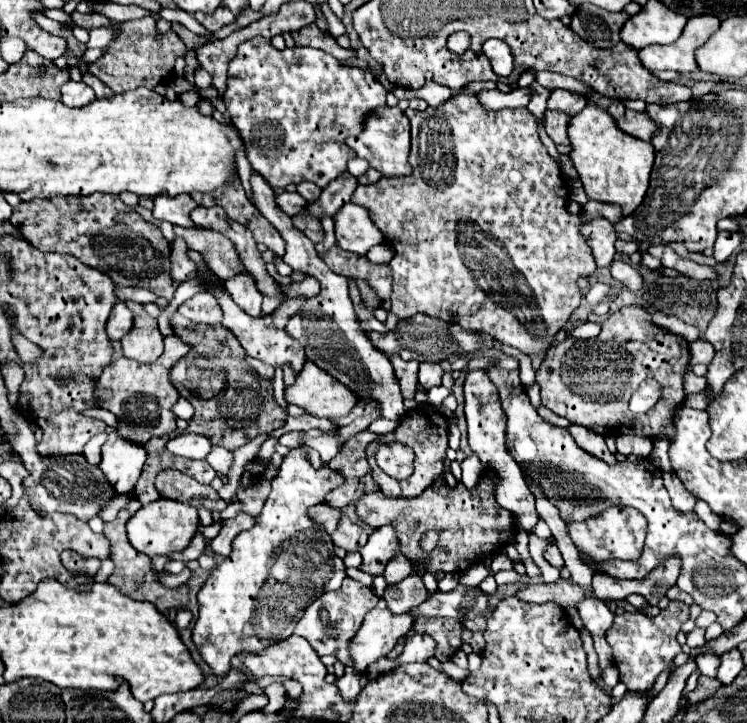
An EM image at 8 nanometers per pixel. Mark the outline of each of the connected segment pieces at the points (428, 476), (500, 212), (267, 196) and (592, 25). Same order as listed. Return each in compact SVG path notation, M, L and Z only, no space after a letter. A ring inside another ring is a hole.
M419 404L415 410L409 410L405 414L405 418L399 420L399 426L407 428L405 430L405 442L409 446L413 446L413 452L415 452L415 472L413 472L413 476L409 476L407 480L395 480L389 478L377 466L374 455L370 454L368 456L368 462L373 478L383 493L395 496L395 498L397 496L411 498L411 496L420 495L427 486L431 486L437 480L437 476L443 474L443 460L445 460L445 452L449 448L449 440L447 440L449 438L449 422L443 414L439 414L439 410L433 404Z
M455 94L451 96L447 102L443 102L437 108L427 108L423 112L419 110L405 110L405 116L411 122L411 166L413 166L413 174L405 176L405 178L381 178L377 184L369 184L369 186L357 186L357 190L351 196L351 202L357 206L363 206L369 210L371 220L375 222L375 226L383 232L385 240L393 246L395 256L389 262L391 270L393 270L393 292L391 292L391 312L399 318L399 320L409 320L415 314L425 314L431 318L439 318L445 320L449 324L459 324L463 330L471 330L471 332L479 332L479 334L489 334L517 350L521 350L523 354L531 356L535 352L545 352L549 348L549 344L553 342L555 334L565 326L565 322L569 320L569 316L573 314L573 310L577 310L581 306L583 294L577 286L577 280L581 276L593 276L597 266L595 260L591 256L589 246L585 244L585 238L579 234L579 228L593 220L593 218L604 217L615 223L623 218L621 208L616 204L605 204L594 200L588 200L583 206L581 214L569 214L567 212L567 202L569 202L569 190L567 184L561 176L559 166L555 164L555 160L547 154L545 146L539 140L537 134L537 122L533 118L533 114L527 108L503 108L503 110L489 110L485 106L481 106L481 102L477 100L477 96L467 96L467 94Z
M251 174L251 192L253 192L251 202L279 230L279 234L287 242L287 252L283 260L293 270L299 270L305 276L313 276L321 284L321 294L307 300L299 308L299 312L293 318L289 318L287 334L291 338L297 338L305 346L307 360L315 362L321 370L337 378L341 384L349 386L361 400L369 400L369 398L379 400L383 404L383 410L381 410L383 418L389 418L389 420L401 418L405 414L405 408L403 408L403 396L399 392L399 380L393 374L393 366L389 358L381 354L381 350L377 350L373 342L369 342L367 332L363 330L363 326L359 324L355 316L355 310L349 298L349 278L339 276L325 266L325 262L317 256L313 242L293 226L287 214L281 214L281 208L275 202L275 192L265 182L265 178L261 178L261 174Z
M581 4L571 16L571 30L597 48L611 48L621 40L619 32L627 18L627 12L607 12L593 4Z

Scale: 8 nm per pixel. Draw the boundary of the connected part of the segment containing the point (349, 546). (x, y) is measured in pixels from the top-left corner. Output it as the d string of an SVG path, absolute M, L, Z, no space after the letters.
M341 516L339 526L337 526L337 530L333 532L331 540L333 540L335 546L341 546L341 548L345 548L345 550L357 550L357 546L359 546L357 540L359 540L361 532L363 532L361 526L353 524L347 516Z

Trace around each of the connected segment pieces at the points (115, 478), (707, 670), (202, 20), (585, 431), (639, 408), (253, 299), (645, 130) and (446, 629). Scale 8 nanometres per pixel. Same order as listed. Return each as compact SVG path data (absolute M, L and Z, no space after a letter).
M109 434L107 442L103 444L99 468L117 494L129 494L143 472L145 458L147 452L143 446L137 446L117 434Z
M715 654L697 656L697 668L699 668L699 672L703 676L715 678L717 676L717 668L719 668L719 656L715 656Z
M219 6L213 14L205 14L205 12L195 12L193 14L195 16L195 20L199 22L199 24L203 24L207 30L219 30L219 28L223 28L225 24L229 24L229 22L233 22L235 20L235 16L233 16L233 12L227 8L227 6Z
M571 424L571 426L569 426L569 432L573 434L573 438L575 438L575 442L577 442L579 448L583 448L583 450L587 450L589 454L605 460L607 464L615 464L615 462L617 462L615 456L609 452L607 444L605 444L605 436L593 432L593 430L589 430L589 428L577 426L577 424Z
M645 380L641 382L641 386L633 392L631 400L629 400L629 409L631 412L649 412L655 402L661 396L661 386L653 380Z
M239 274L239 276L225 280L225 288L231 294L231 298L235 300L235 304L241 306L241 310L245 310L249 316L253 316L253 318L263 316L263 310L261 310L263 296L255 288L249 274Z
M625 110L623 116L615 118L617 120L617 126L625 132L625 134L631 134L635 138L641 138L641 140L651 140L653 132L657 130L657 126L645 118L645 112L635 112L635 110Z
M417 618L413 630L417 634L429 634L437 642L437 658L447 662L461 648L461 624L447 618Z

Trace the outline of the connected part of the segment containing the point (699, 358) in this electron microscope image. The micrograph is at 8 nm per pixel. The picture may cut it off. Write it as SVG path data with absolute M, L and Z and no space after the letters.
M699 338L699 340L691 342L689 352L691 352L691 362L709 364L713 360L713 346L705 338Z

